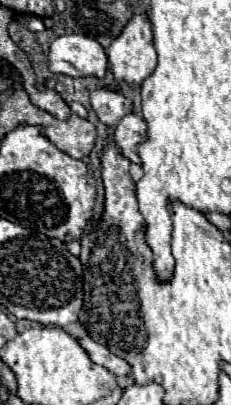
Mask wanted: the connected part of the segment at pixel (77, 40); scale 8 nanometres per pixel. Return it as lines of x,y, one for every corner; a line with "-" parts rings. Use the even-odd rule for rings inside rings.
64,34
56,38
48,54
50,70
66,76
104,76
108,60
104,48
88,36

